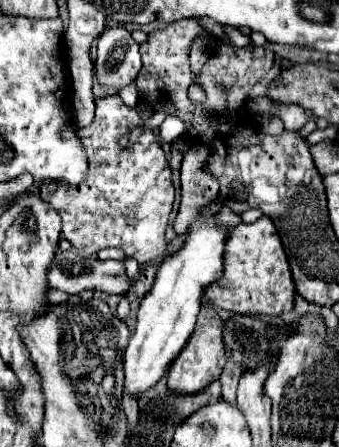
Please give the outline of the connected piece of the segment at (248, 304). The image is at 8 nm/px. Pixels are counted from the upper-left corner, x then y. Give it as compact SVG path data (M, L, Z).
M261 217L255 223L239 223L229 229L225 239L223 277L205 287L205 299L215 307L241 313L241 315L281 315L293 309L295 289L289 273L289 263L277 235L277 229L269 217Z

